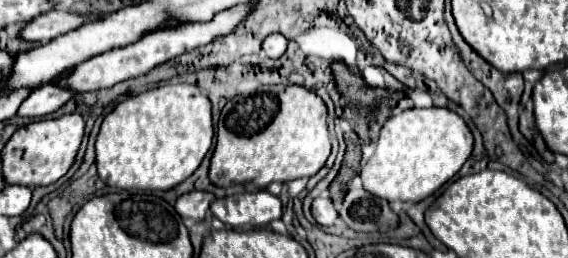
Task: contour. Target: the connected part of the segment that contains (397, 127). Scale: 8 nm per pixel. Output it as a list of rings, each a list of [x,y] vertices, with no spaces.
[[[445,107],[429,109],[407,109],[391,117],[377,141],[375,155],[365,167],[361,167],[359,177],[363,187],[387,201],[423,201],[441,189],[459,169],[465,165],[473,151],[473,133],[467,123],[453,111]]]

